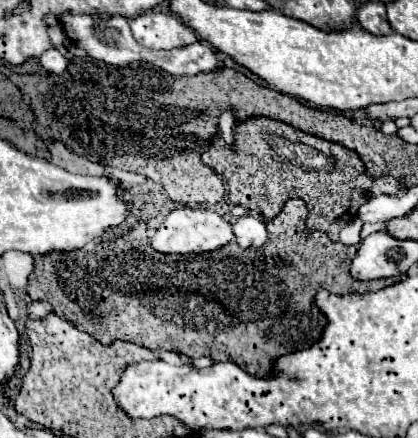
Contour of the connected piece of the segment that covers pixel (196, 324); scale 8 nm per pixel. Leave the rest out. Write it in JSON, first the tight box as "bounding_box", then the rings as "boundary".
{"bounding_box":[26,198,396,378],"boundary":[[[290,198],[282,212],[272,218],[268,222],[268,242],[260,248],[240,248],[236,242],[230,242],[226,246],[222,246],[220,250],[214,252],[206,252],[206,254],[186,254],[186,256],[178,256],[178,254],[162,254],[156,252],[150,246],[150,240],[146,236],[146,222],[138,220],[134,222],[132,230],[122,234],[120,238],[110,238],[104,242],[98,242],[92,250],[72,250],[72,252],[50,252],[44,256],[34,256],[34,270],[28,276],[28,284],[26,284],[26,292],[34,298],[34,300],[46,300],[52,304],[52,310],[62,316],[64,320],[72,322],[78,330],[88,332],[90,336],[94,336],[100,344],[112,344],[114,340],[126,340],[126,342],[134,342],[140,346],[146,346],[150,350],[166,350],[166,352],[178,352],[184,354],[188,358],[200,358],[200,356],[208,356],[212,358],[212,362],[234,362],[238,364],[246,374],[256,376],[256,378],[272,378],[274,376],[274,364],[280,356],[310,348],[314,342],[320,340],[324,328],[326,328],[326,316],[318,310],[314,298],[320,290],[328,290],[332,294],[338,296],[346,296],[346,294],[356,294],[356,292],[368,292],[368,290],[380,290],[392,282],[396,282],[396,278],[380,278],[380,280],[356,280],[350,274],[350,266],[352,266],[352,258],[356,256],[356,246],[344,246],[340,242],[332,242],[324,232],[312,232],[306,234],[306,218],[308,218],[308,208],[306,202],[302,198]]]}

